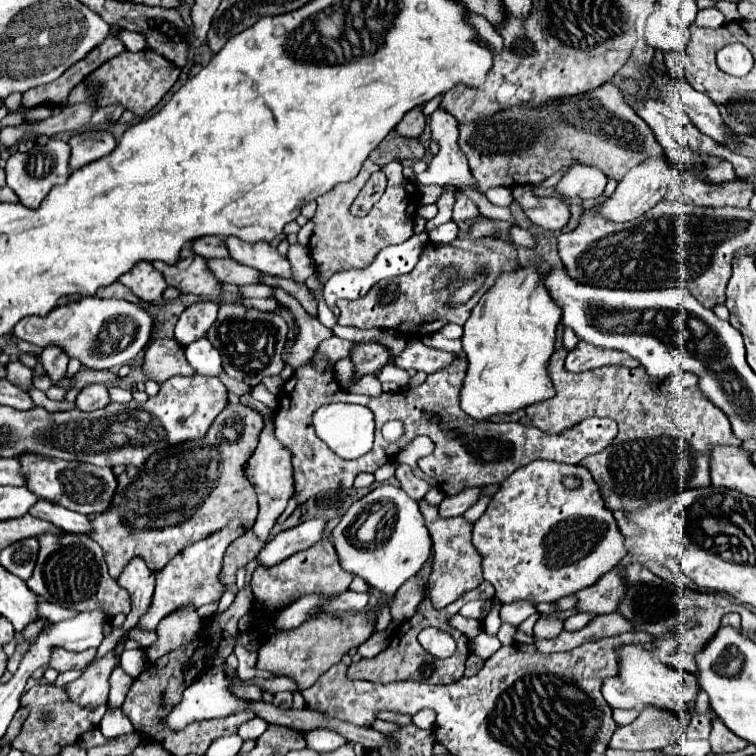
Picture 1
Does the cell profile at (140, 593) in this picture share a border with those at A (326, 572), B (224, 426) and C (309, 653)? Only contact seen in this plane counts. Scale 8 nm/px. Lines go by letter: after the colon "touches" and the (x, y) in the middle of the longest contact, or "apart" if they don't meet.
A: apart
B: touches (142, 562)
C: apart

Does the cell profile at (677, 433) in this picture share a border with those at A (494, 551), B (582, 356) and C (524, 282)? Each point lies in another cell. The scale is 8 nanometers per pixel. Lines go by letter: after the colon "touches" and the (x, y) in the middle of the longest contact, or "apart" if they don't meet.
A: touches (597, 487)
B: touches (596, 367)
C: touches (550, 380)

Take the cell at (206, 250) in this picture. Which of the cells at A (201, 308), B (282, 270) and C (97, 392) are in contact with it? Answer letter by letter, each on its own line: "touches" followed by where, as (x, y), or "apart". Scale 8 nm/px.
A: apart
B: touches (227, 247)
C: apart

